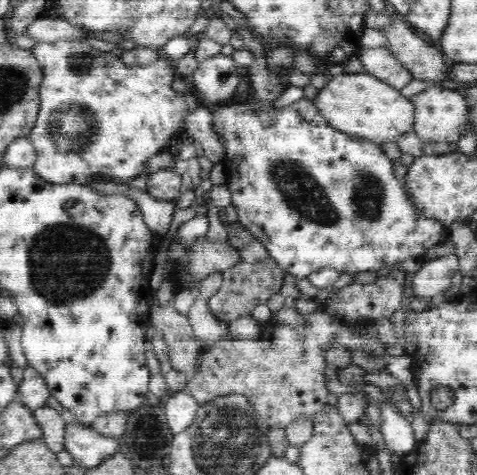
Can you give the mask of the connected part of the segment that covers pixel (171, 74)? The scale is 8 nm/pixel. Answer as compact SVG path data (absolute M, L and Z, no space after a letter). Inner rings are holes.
M78 39L36 43L30 50L43 72L39 84L40 108L36 124L28 136L37 157L32 168L48 182L85 185L104 181L96 176L105 176L106 183L128 185L132 178L145 173L146 164L160 153L168 138L182 132L185 116L198 106L194 96L172 90L172 86L178 84L175 66L166 64L164 58L154 60L152 66L128 68L115 53L102 52Z

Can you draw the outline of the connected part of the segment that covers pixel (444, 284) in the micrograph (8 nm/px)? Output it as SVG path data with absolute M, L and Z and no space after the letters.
M457 254L433 257L425 262L420 270L413 273L413 297L424 298L426 301L439 299L440 295L450 288L454 272L458 270Z

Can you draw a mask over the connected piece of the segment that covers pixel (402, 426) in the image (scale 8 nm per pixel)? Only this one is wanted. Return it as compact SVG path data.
M392 404L381 406L381 428L383 442L386 445L387 450L391 450L394 454L397 454L400 459L404 454L408 454L412 448L414 448L414 432L409 422L404 416L400 415L400 412Z

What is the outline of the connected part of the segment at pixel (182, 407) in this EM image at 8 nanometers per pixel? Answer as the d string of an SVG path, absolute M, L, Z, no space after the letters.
M187 391L169 394L163 404L168 426L174 435L186 431L194 423L199 406Z

